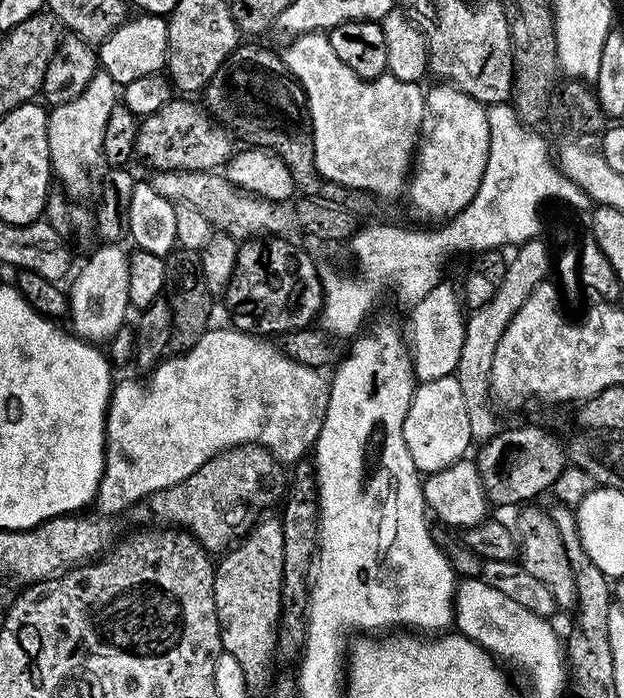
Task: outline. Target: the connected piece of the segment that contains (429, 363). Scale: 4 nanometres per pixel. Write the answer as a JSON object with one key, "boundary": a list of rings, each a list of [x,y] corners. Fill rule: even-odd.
{"boundary":[[[441,282],[426,298],[412,306],[407,314],[406,343],[410,349],[415,379],[423,382],[453,375],[458,366],[458,358],[462,354],[466,323],[466,312],[457,289],[455,292],[448,282]]]}

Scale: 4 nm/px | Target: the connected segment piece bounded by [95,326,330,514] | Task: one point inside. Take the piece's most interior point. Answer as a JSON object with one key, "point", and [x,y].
{"point":[231,388]}

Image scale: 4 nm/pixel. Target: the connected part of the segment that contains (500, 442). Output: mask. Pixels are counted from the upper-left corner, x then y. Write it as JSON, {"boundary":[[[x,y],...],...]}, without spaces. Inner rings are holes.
{"boundary":[[[508,428],[497,431],[491,440],[479,445],[480,453],[474,456],[478,474],[482,478],[484,493],[489,505],[508,508],[511,504],[524,506],[535,496],[547,493],[552,483],[566,466],[566,448],[552,432],[544,428]]]}

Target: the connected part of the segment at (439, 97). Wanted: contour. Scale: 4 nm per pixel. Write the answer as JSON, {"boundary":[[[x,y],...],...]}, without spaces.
{"boundary":[[[440,82],[435,85],[437,88],[428,88],[424,97],[424,127],[422,139],[419,141],[416,155],[414,157],[414,167],[410,172],[410,183],[406,188],[406,196],[412,199],[412,204],[425,216],[428,220],[438,220],[434,222],[450,221],[476,197],[478,186],[482,182],[482,174],[486,170],[486,162],[488,161],[488,151],[490,150],[490,126],[488,125],[488,113],[485,105],[478,103],[474,98],[467,96],[462,90],[452,87],[447,82]]]}

